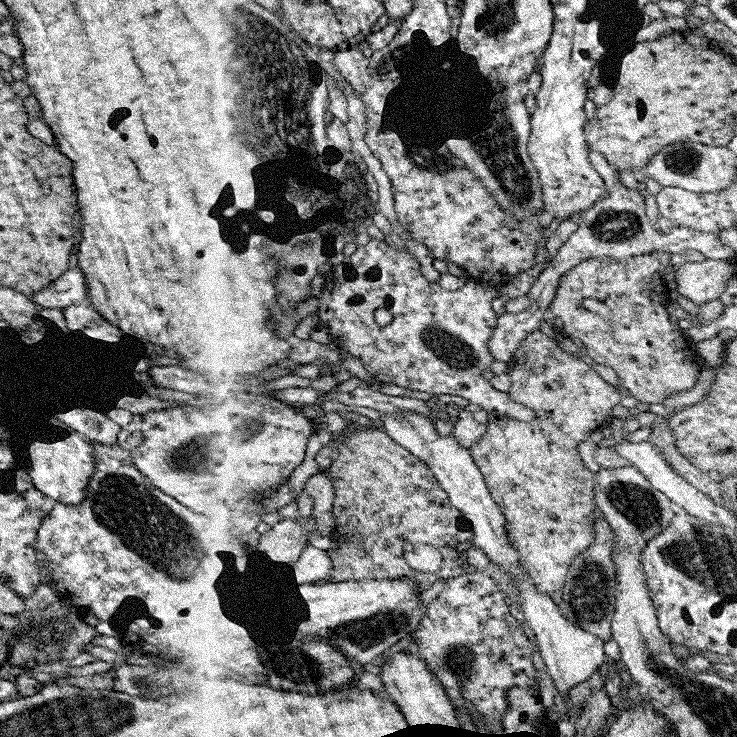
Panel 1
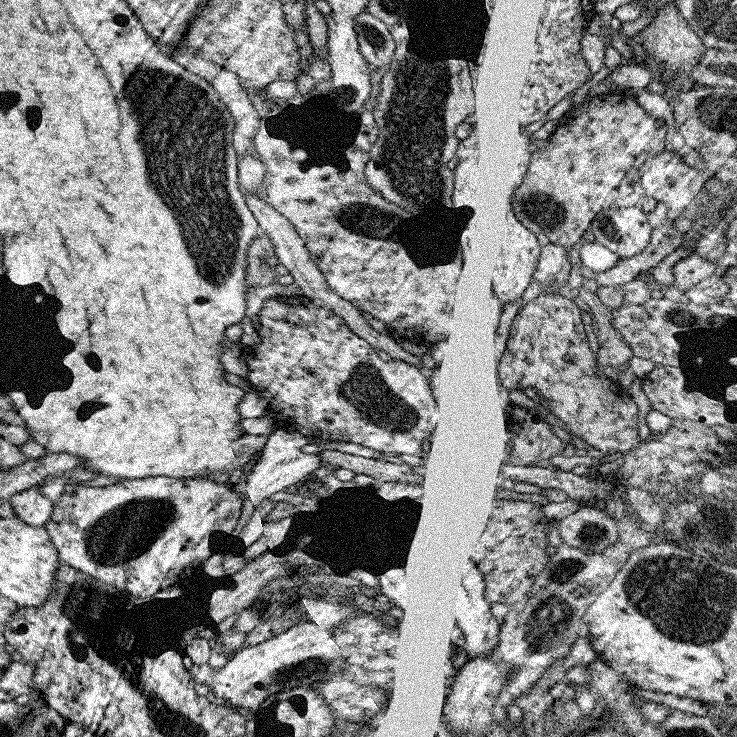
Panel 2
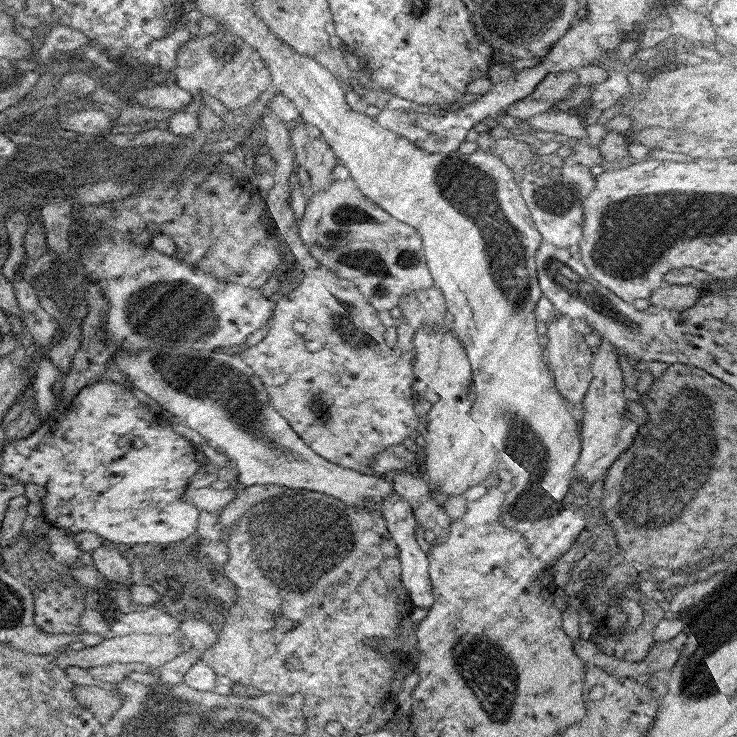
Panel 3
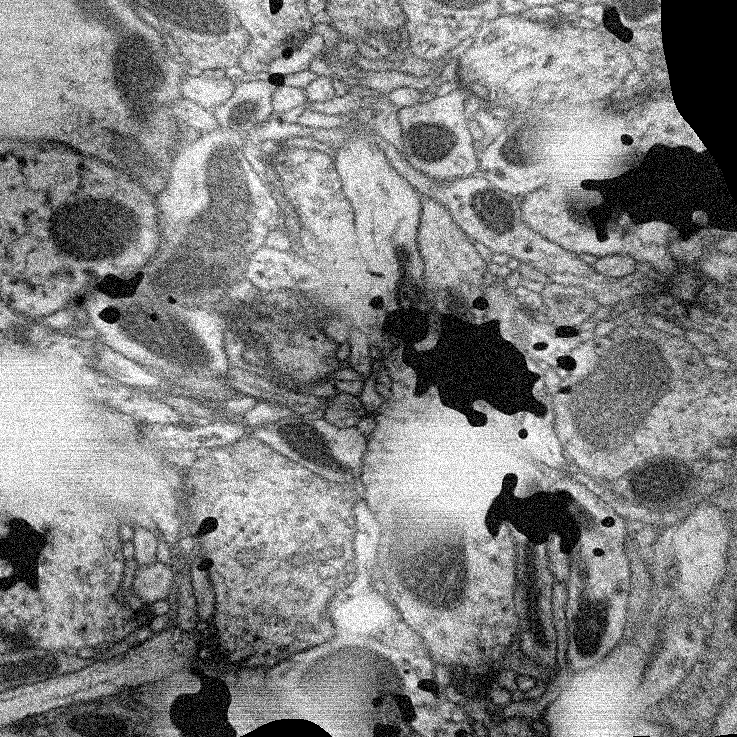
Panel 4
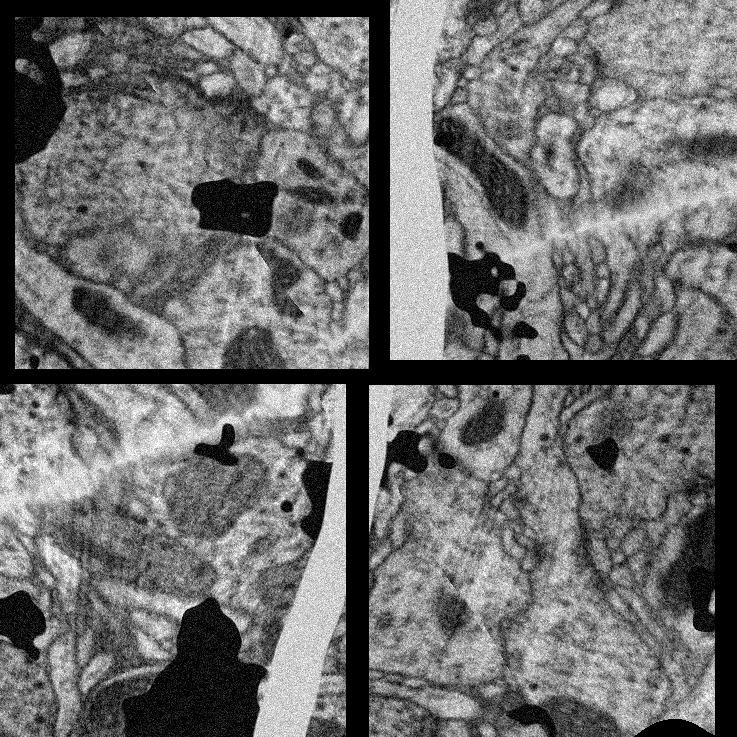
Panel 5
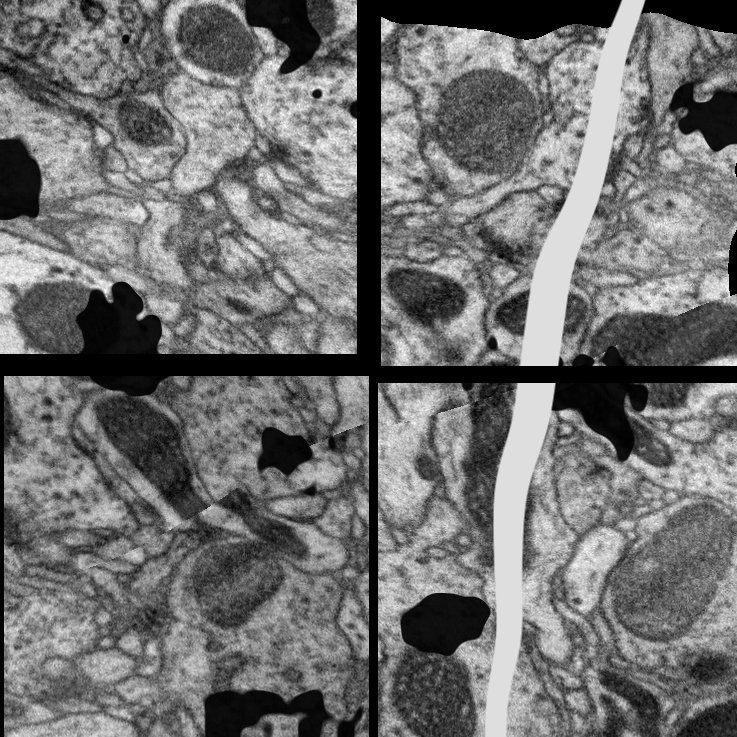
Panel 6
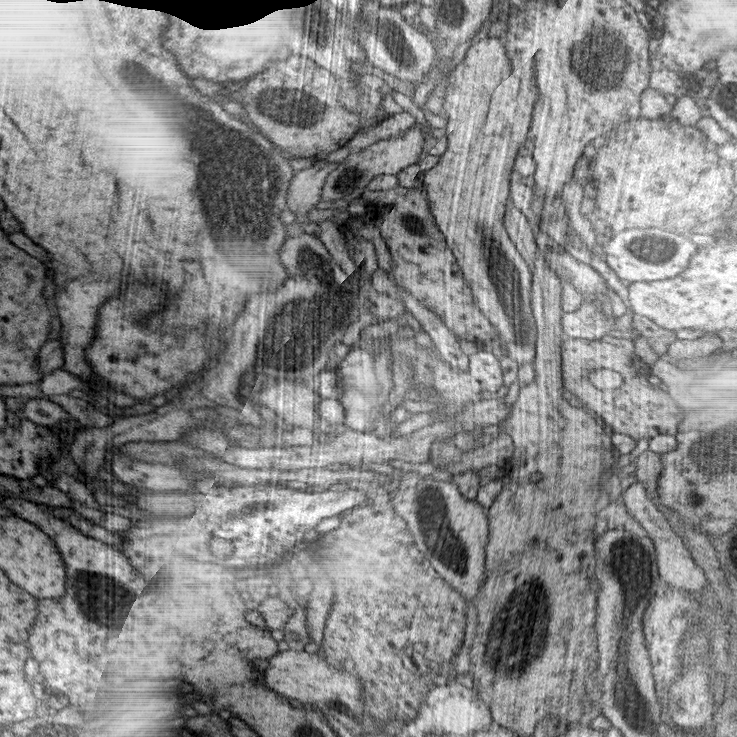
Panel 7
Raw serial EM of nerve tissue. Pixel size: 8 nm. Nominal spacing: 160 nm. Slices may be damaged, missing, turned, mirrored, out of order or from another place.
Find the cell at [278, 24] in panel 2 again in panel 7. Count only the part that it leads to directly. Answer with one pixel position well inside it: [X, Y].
[295, 103]

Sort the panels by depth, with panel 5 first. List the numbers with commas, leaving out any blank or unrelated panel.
5, 3, 6, 4, 7, 1, 2

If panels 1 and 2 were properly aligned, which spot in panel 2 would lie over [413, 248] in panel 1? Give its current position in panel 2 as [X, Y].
[333, 308]

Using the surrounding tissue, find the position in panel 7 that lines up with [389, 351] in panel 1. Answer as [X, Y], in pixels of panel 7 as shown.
[412, 427]

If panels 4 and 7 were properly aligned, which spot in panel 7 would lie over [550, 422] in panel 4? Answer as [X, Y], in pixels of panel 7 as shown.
[654, 485]

